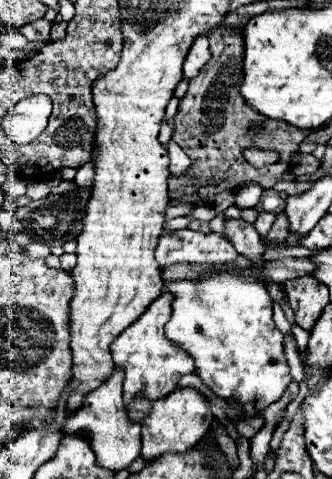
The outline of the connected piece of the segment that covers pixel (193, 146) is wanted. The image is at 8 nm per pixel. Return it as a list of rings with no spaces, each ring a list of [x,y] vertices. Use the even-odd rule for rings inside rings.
[[[245,24],[241,28],[233,28],[233,26],[217,26],[215,30],[211,30],[207,34],[207,40],[209,40],[209,46],[211,46],[211,60],[199,70],[199,74],[195,78],[191,78],[189,82],[189,90],[187,94],[183,96],[183,100],[179,102],[179,112],[175,116],[175,126],[183,126],[181,130],[175,130],[173,132],[173,140],[185,150],[185,154],[193,160],[191,162],[191,168],[181,176],[181,178],[169,178],[169,196],[175,198],[175,196],[183,196],[183,194],[197,194],[204,203],[214,204],[216,196],[219,192],[225,192],[225,190],[233,190],[245,182],[259,182],[261,188],[273,188],[281,174],[289,170],[289,160],[291,156],[297,152],[297,144],[305,138],[305,134],[283,122],[283,120],[271,120],[259,112],[255,112],[247,102],[245,98],[241,96],[239,88],[243,84],[243,30],[245,30]],[[257,122],[265,128],[265,132],[261,136],[255,136],[251,138],[249,136],[249,126]],[[247,146],[259,146],[259,148],[273,148],[279,152],[279,162],[275,164],[269,164],[269,166],[263,166],[263,168],[253,168],[245,158],[243,158],[243,148]]]

